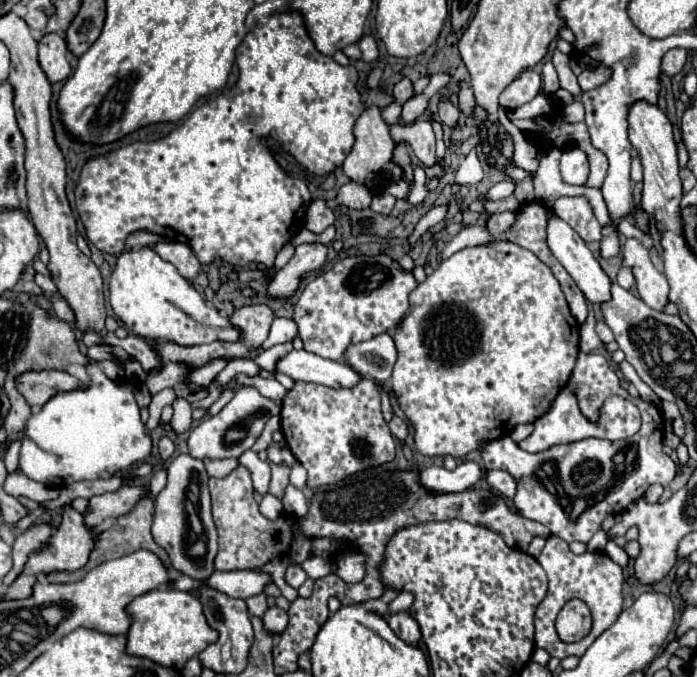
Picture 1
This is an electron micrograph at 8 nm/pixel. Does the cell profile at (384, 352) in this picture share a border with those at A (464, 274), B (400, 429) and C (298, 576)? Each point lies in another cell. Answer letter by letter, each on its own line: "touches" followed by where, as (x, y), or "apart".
A: touches (396, 356)
B: apart
C: apart

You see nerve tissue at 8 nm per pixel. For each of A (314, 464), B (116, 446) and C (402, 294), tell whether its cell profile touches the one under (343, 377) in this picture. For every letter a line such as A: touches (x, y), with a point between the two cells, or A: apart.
A: touches (329, 386)
B: apart
C: touches (321, 356)

